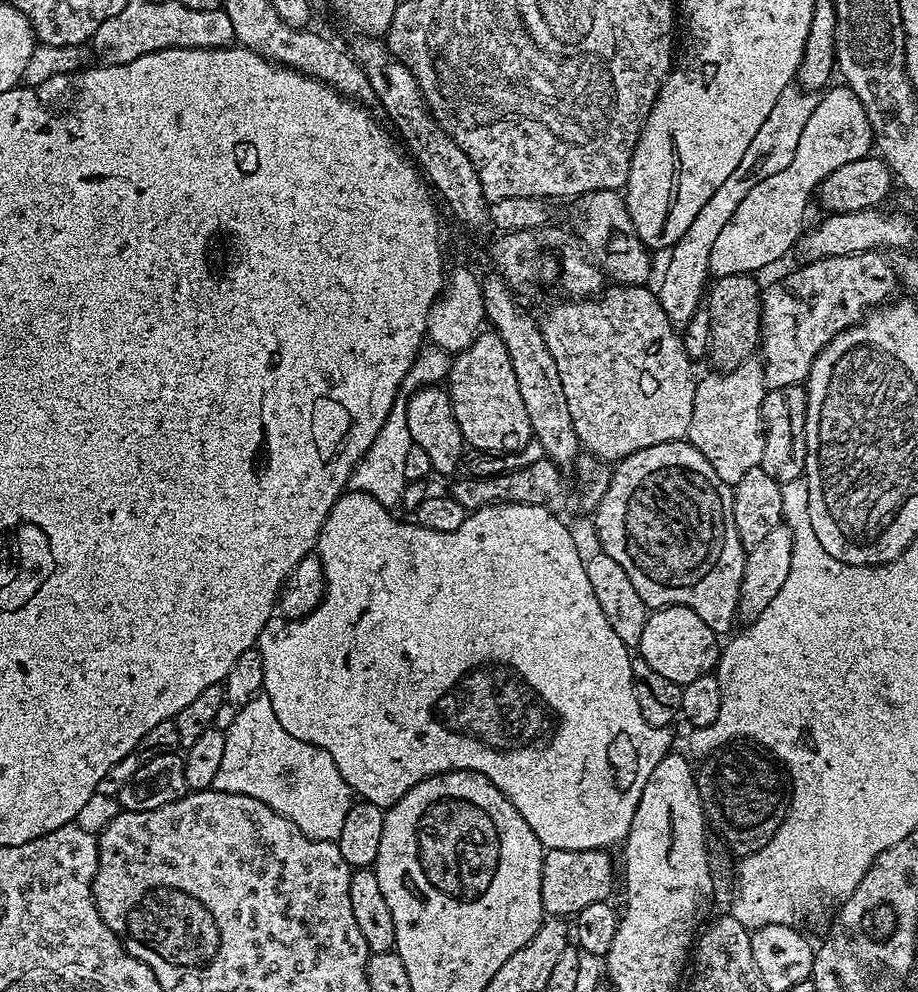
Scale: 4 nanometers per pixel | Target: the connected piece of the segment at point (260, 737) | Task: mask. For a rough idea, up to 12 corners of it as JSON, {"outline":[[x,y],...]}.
{"outline":[[239,705],[214,774],[312,840],[339,841],[354,793],[334,758]]}

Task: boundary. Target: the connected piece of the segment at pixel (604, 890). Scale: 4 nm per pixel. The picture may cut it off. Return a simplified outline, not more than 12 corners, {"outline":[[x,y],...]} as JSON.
{"outline":[[549,848],[542,906],[572,918],[611,897],[603,848]]}

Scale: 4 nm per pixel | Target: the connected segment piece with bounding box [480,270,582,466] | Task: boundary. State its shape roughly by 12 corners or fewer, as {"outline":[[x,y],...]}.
{"outline":[[495,270],[480,280],[532,435],[557,466],[582,445],[537,317]]}

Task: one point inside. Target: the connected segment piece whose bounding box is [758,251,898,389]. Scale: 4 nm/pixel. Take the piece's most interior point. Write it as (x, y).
(802, 313)

